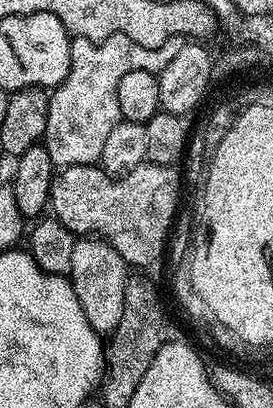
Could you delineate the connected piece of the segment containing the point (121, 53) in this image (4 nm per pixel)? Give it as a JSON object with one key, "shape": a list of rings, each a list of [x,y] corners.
{"shape":[[[125,33],[114,35],[102,42],[72,37],[72,58],[70,59],[70,71],[62,84],[51,90],[48,98],[48,114],[46,115],[46,131],[42,138],[44,150],[50,155],[53,166],[65,165],[95,165],[100,160],[103,147],[110,131],[122,121],[118,105],[118,83],[122,75],[135,69],[148,69],[154,74],[173,60],[177,42],[167,41],[157,49],[144,49],[138,43],[134,43]]]}

